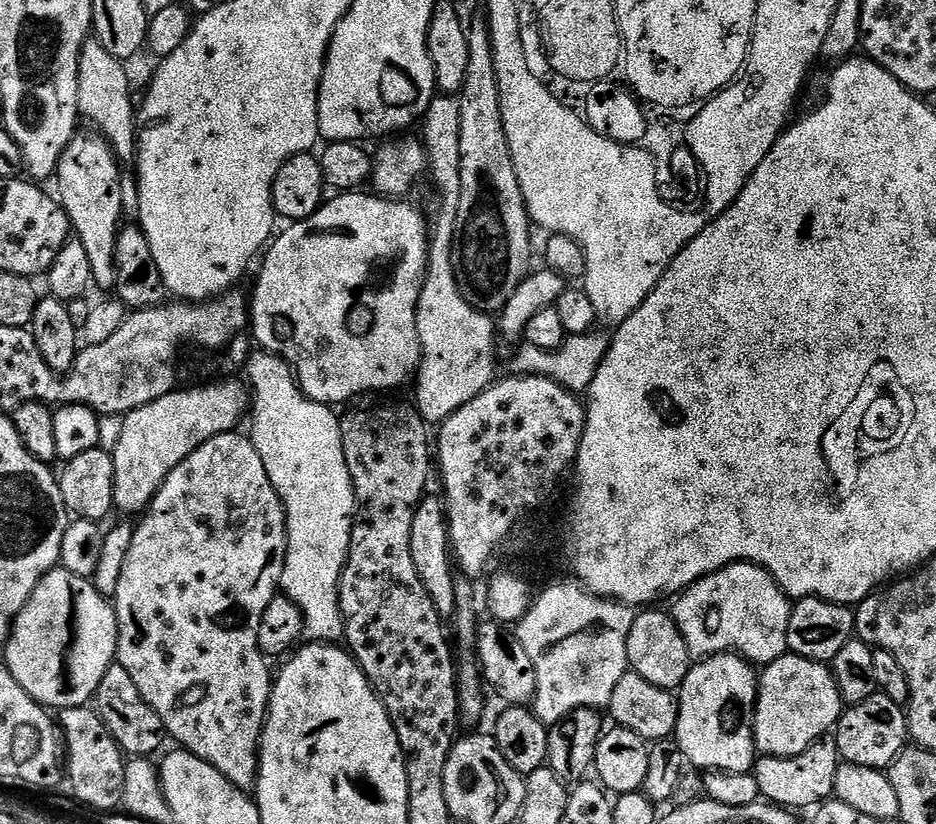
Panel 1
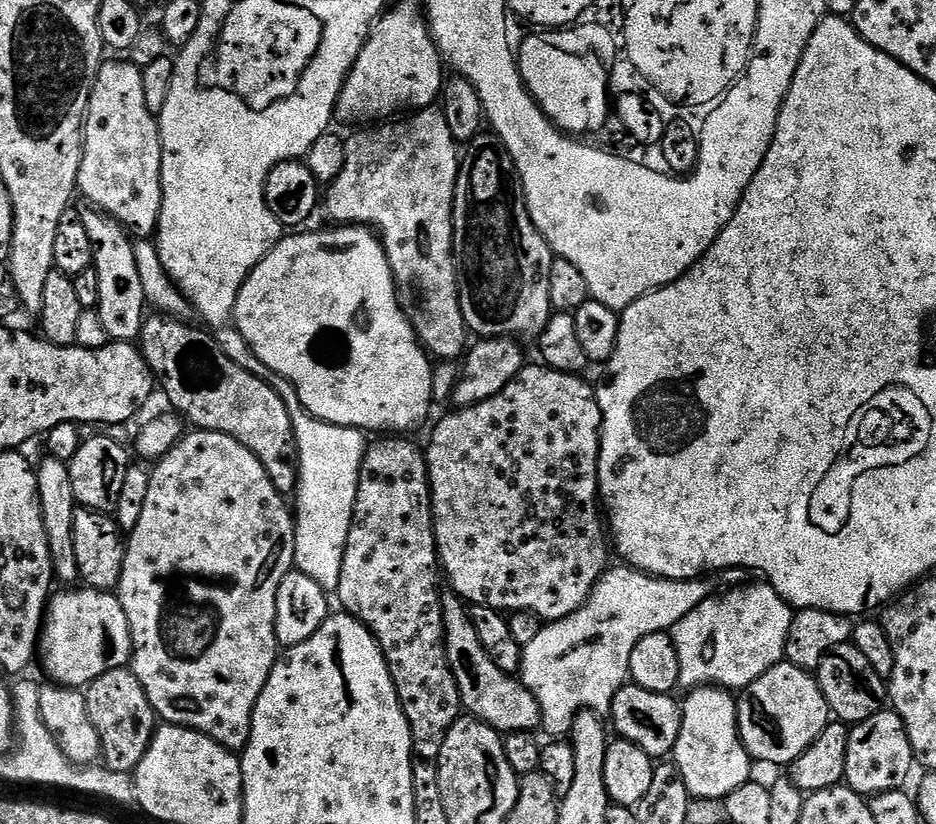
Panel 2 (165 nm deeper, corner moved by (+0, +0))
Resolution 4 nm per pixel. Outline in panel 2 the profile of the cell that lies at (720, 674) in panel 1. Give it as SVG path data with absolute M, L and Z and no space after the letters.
M705 686L693 688L682 700L682 726L678 742L672 748L671 759L686 782L689 797L697 800L723 800L738 786L753 779L754 761L740 741L740 727L736 713L737 697L727 688Z

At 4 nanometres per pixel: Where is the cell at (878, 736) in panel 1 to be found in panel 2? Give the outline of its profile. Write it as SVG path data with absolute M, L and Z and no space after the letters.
M885 710L866 718L866 722L851 725L846 746L846 770L843 783L857 794L871 798L883 792L895 792L905 787L914 769L914 757L906 726L898 713Z

